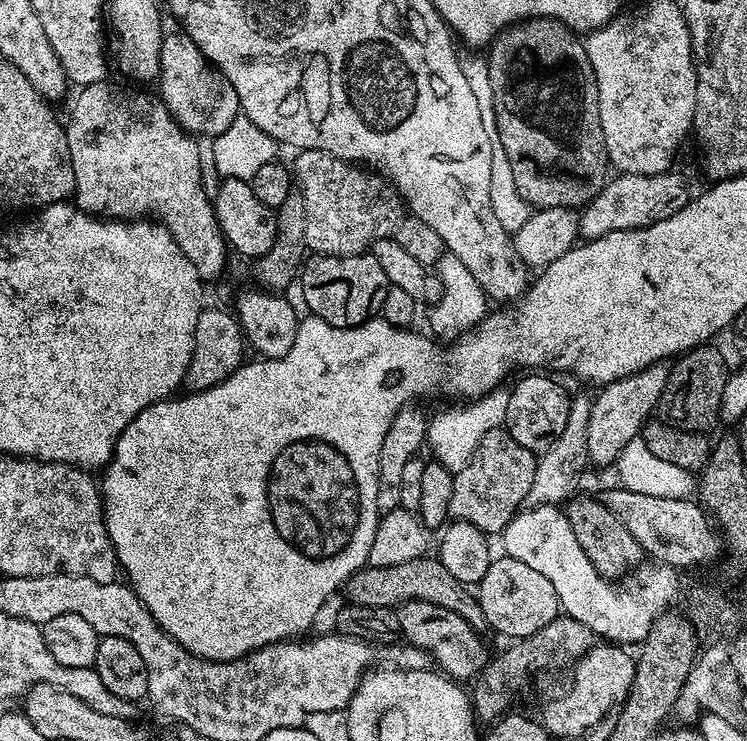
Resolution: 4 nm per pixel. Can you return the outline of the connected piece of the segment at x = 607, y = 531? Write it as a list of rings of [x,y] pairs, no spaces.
[[[577,494],[563,505],[562,511],[570,522],[570,530],[574,530],[574,538],[578,538],[578,546],[586,553],[586,558],[594,562],[594,570],[605,578],[615,581],[628,575],[633,566],[645,563],[646,557],[642,546],[626,530],[626,526],[604,503],[603,499]]]

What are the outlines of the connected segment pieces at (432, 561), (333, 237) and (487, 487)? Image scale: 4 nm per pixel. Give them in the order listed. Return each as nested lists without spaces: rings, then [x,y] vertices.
[[[425,554],[414,562],[402,562],[402,566],[390,566],[389,568],[369,568],[365,566],[359,568],[344,585],[342,592],[343,595],[348,595],[348,598],[346,598],[348,604],[357,604],[363,608],[391,608],[396,610],[399,609],[400,605],[408,604],[411,600],[430,602],[434,606],[454,610],[454,614],[466,618],[466,622],[475,632],[484,634],[489,631],[486,614],[482,614],[479,599],[473,593],[472,596],[468,593],[471,592],[469,585],[458,582],[458,578],[454,578],[454,574],[450,574],[450,570],[446,570],[446,566],[442,566],[442,562],[432,554]]]
[[[313,148],[297,151],[295,156],[296,161],[291,161],[290,167],[298,191],[306,202],[306,242],[309,253],[317,256],[359,256],[367,253],[379,239],[395,237],[396,228],[406,215],[406,205],[400,193],[379,172]]]
[[[503,427],[490,430],[478,442],[466,466],[452,477],[454,494],[450,497],[449,517],[453,521],[470,522],[485,534],[503,533],[504,527],[515,518],[518,509],[527,501],[530,485],[534,483],[537,459],[537,453],[514,442],[514,438],[510,438]]]

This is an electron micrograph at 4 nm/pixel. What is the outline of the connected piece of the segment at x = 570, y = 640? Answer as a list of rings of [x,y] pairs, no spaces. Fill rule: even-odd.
[[[566,615],[556,616],[553,622],[538,630],[537,634],[522,636],[515,639],[498,658],[493,657],[484,665],[484,671],[475,677],[470,684],[469,697],[472,701],[475,715],[481,720],[495,722],[509,713],[514,700],[512,695],[527,690],[532,682],[534,673],[546,669],[571,667],[586,655],[598,642],[598,638],[588,626],[584,626],[577,619]]]

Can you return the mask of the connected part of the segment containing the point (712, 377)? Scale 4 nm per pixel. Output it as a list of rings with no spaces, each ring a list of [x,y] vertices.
[[[711,343],[701,344],[699,348],[683,353],[669,367],[666,386],[660,392],[659,415],[684,432],[704,434],[720,420],[722,390],[728,381],[730,365],[724,361],[723,354],[712,347]]]

